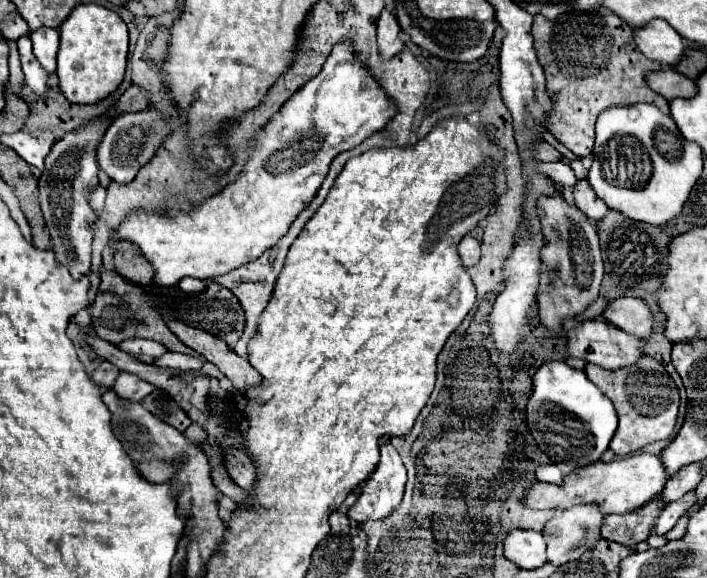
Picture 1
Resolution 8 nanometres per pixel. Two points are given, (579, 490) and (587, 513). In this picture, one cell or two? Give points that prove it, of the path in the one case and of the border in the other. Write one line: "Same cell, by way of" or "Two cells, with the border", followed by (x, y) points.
Two cells, with the border (556, 509), (565, 510), (568, 508), (573, 508), (577, 505), (587, 503), (598, 503), (598, 506), (601, 507), (601, 511), (605, 515)

